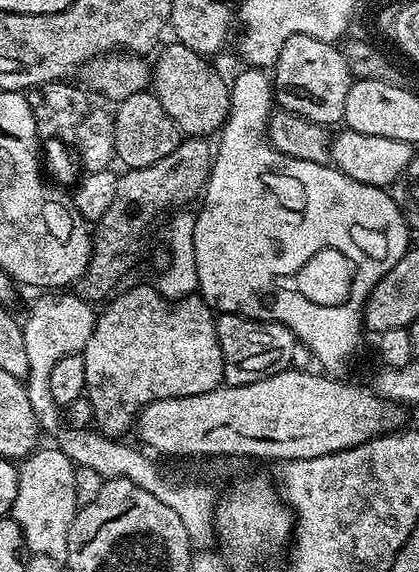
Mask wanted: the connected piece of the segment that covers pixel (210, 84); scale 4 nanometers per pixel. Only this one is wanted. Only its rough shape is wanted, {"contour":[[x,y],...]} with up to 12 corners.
{"contour":[[173,42],[155,94],[189,138],[226,127],[235,100],[200,52]]}

